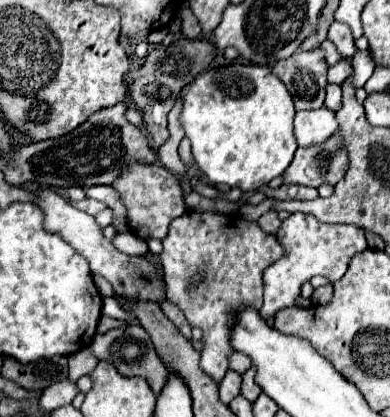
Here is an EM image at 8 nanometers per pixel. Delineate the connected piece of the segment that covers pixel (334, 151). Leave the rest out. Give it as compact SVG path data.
M339 134L311 148L297 148L293 162L285 170L285 184L301 184L319 188L321 184L335 186L347 172L349 158Z

